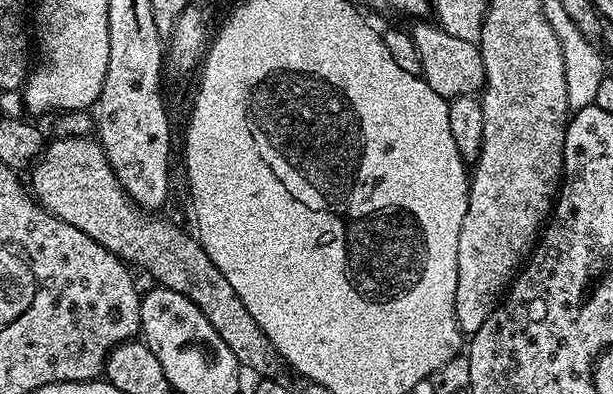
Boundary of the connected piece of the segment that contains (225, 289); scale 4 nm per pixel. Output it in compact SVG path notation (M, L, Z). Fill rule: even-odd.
M85 135L55 137L43 147L41 158L30 171L29 190L48 213L69 221L132 268L148 271L156 284L189 297L189 301L205 313L209 325L217 329L221 341L233 349L233 357L237 357L240 368L247 370L248 367L259 377L279 375L278 351L267 340L257 321L253 321L233 285L225 281L225 273L213 265L194 234L186 235L177 224L162 219L162 214L147 211L131 200L109 165L98 138Z

